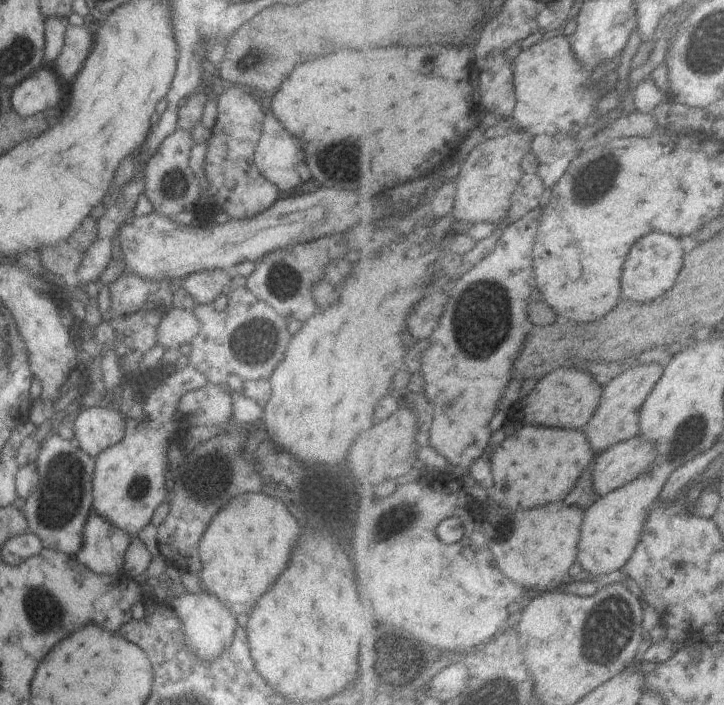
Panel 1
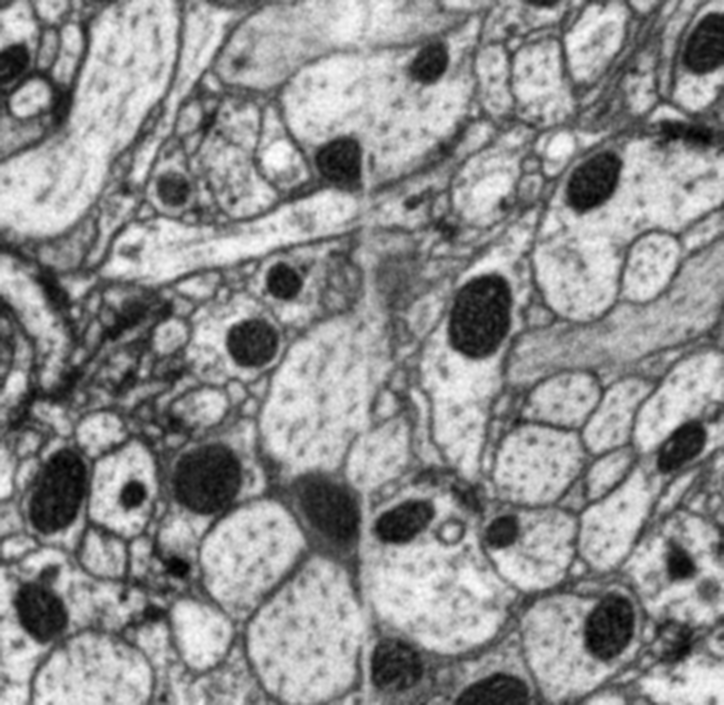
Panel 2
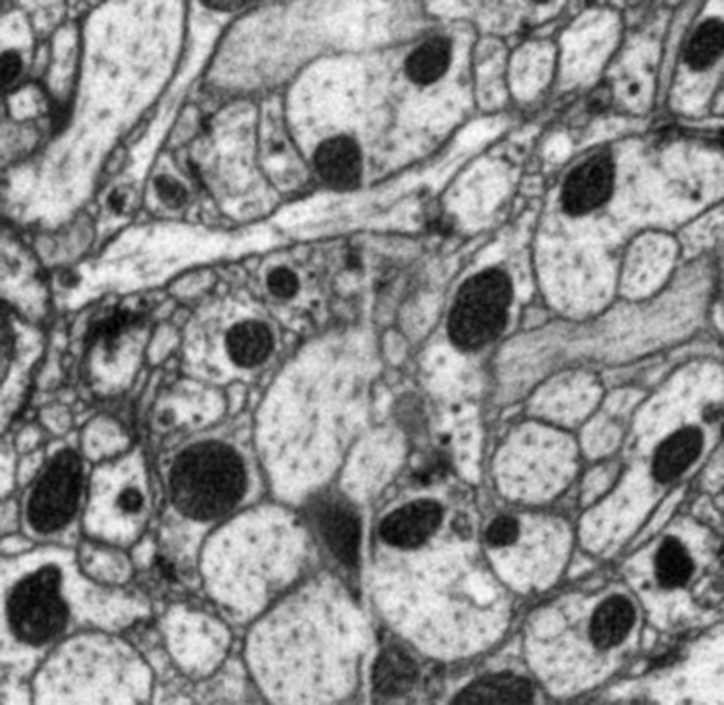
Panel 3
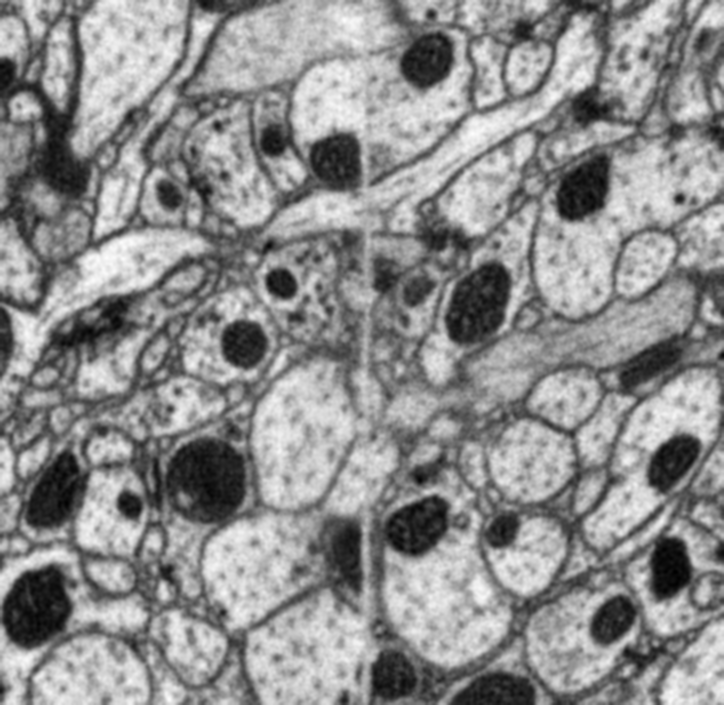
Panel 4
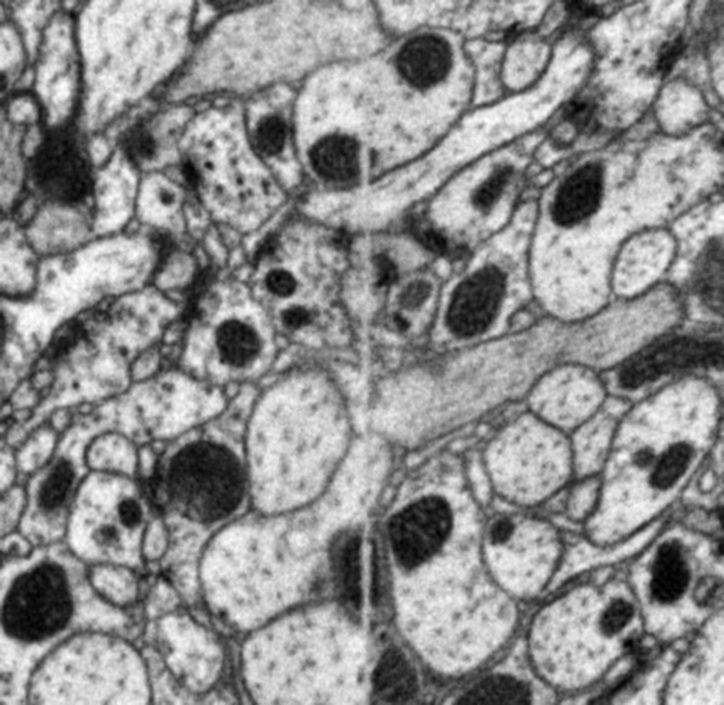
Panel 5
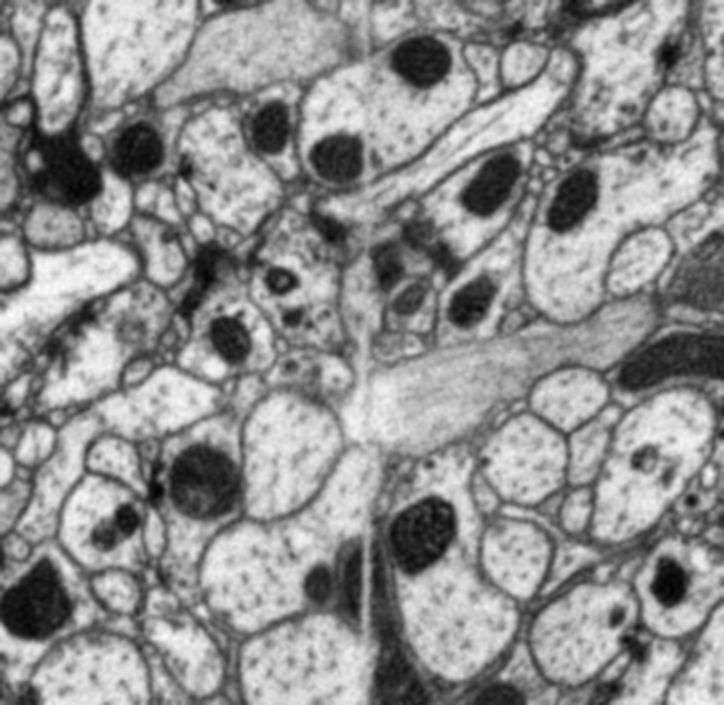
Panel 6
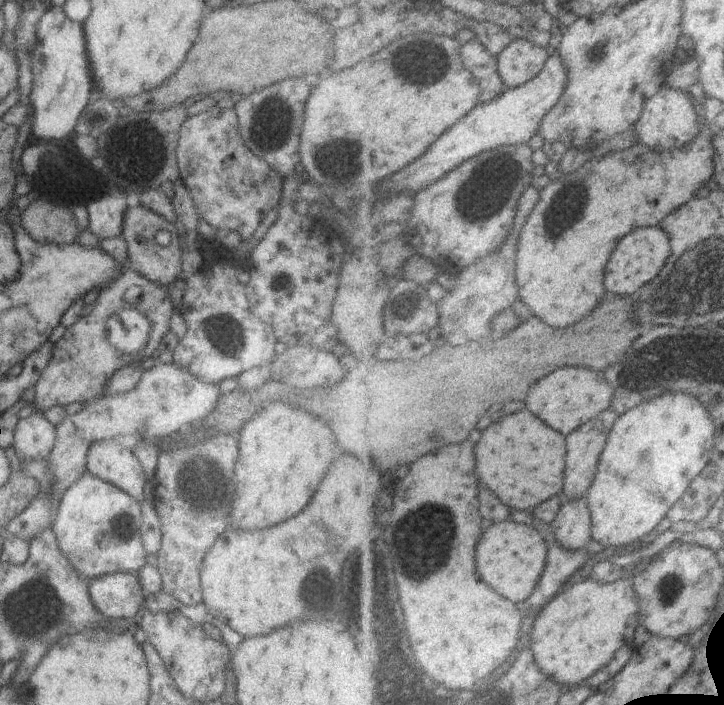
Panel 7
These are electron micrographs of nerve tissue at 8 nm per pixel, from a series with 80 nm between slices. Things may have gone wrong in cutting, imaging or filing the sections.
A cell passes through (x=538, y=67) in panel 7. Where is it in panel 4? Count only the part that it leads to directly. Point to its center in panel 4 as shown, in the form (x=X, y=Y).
(x=530, y=62)

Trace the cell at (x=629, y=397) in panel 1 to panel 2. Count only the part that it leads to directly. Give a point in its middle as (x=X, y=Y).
(x=612, y=427)

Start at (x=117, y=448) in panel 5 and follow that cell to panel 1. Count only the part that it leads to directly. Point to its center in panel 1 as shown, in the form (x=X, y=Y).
(x=95, y=428)

